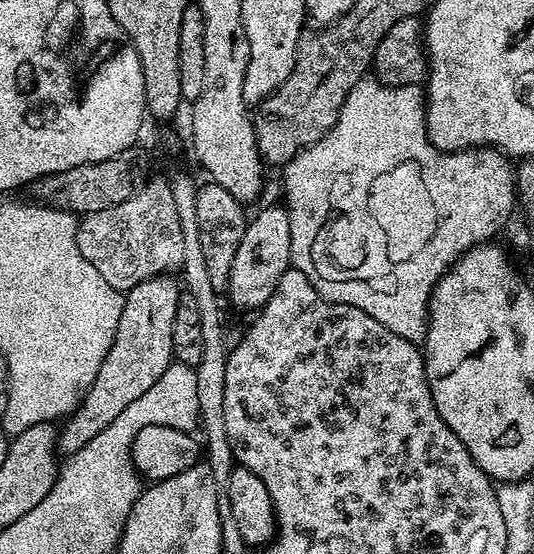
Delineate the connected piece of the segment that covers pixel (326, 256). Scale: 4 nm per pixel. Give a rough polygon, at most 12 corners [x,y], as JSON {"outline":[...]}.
{"outline":[[359,80],[286,165],[291,267],[419,345],[518,204],[415,84]]}

